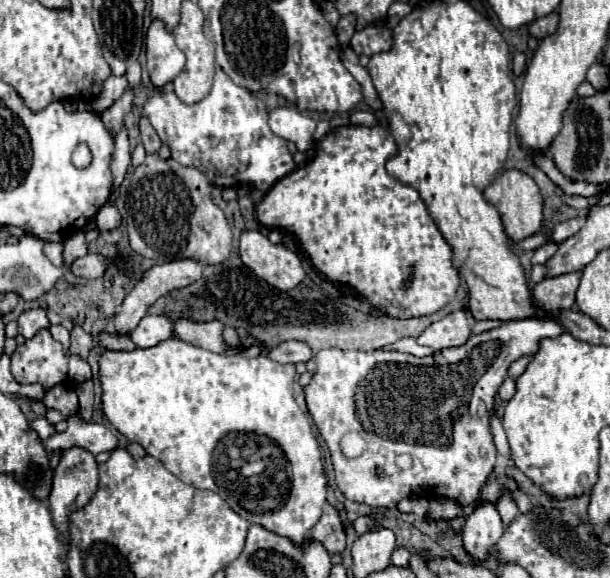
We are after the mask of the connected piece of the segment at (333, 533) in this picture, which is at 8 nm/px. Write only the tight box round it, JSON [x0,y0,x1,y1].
[312,504,346,554]

